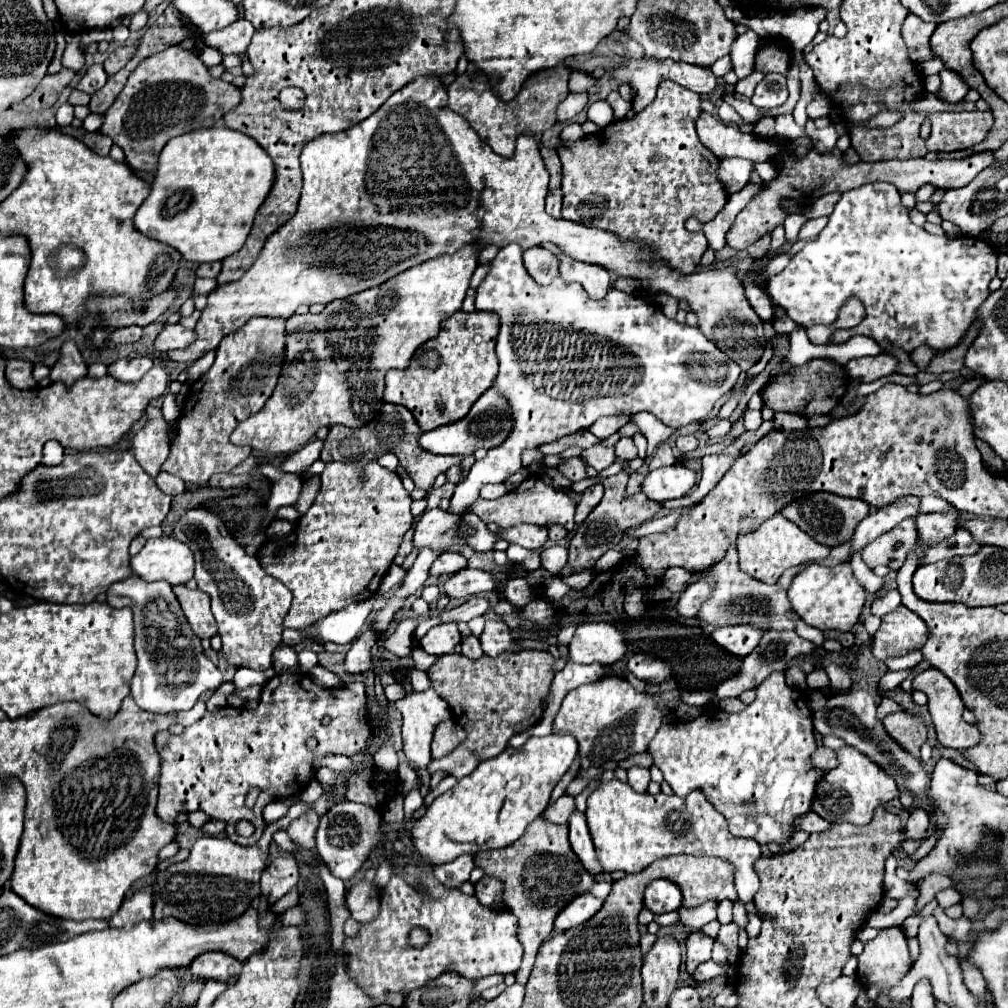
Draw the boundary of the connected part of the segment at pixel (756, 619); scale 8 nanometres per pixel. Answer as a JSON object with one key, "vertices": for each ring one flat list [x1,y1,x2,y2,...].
{"vertices":[[731,547,727,551,725,559,719,561,717,565,713,565,703,577,709,577,715,581,715,589,711,591,711,595,707,597,707,601,701,605,701,609,695,615,707,633,717,627,723,627,723,625,739,625,739,623,755,625,765,631,795,629,795,621,791,617,787,617,787,613,793,611,787,591,781,585,767,585,767,583,761,583,761,581,749,577,747,573,741,573,741,569,737,567,737,549,735,547]]}

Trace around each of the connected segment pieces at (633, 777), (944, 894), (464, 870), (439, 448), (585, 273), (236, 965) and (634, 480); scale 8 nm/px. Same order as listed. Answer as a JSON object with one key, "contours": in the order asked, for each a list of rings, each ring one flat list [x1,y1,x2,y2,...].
{"contours":[[[631,767,631,769,627,769,627,773,629,773,629,785,635,789,635,791,639,791,639,793,645,793,647,791,647,785,649,785,649,769,645,769,645,767]],[[945,889,941,893,937,893,937,901,941,907,951,907,961,903,961,893,957,889]],[[461,855,447,865,433,867,433,875,445,889,461,889,475,867,475,855]],[[491,387,475,401,475,405,471,407,465,419,451,425,443,425,431,433,423,433,419,443,423,445,423,449,439,455,473,455,479,447,483,449,499,447,511,433,513,429,511,425,513,425,513,415,511,415,509,401,497,391,497,387]],[[545,245,545,247,561,257,559,269,561,269,561,277,565,283,579,283,591,299,603,299,605,297,607,289,611,287,611,279,609,279,609,273,605,269,599,269,597,265,571,261,571,257,561,253,555,245]],[[203,953,189,965,189,971,197,979,235,983,241,975,241,963,227,953]],[[643,471,643,473,631,473,631,479,629,479,629,485,627,485,627,495,633,495,633,493,637,493,637,491,641,491,641,483,643,483,643,479,647,477,647,471]]]}

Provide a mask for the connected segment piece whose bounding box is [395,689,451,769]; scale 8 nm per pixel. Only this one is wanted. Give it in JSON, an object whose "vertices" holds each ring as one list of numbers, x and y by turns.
{"vertices":[[433,691,407,695,395,701,403,715,403,751,413,769,423,769,431,761,431,739,441,721,451,719,447,703]]}

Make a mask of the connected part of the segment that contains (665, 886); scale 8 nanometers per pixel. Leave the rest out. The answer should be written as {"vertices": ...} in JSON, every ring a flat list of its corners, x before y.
{"vertices":[[667,879,651,881,643,893,643,907,655,915,677,911,681,907,681,891]]}

